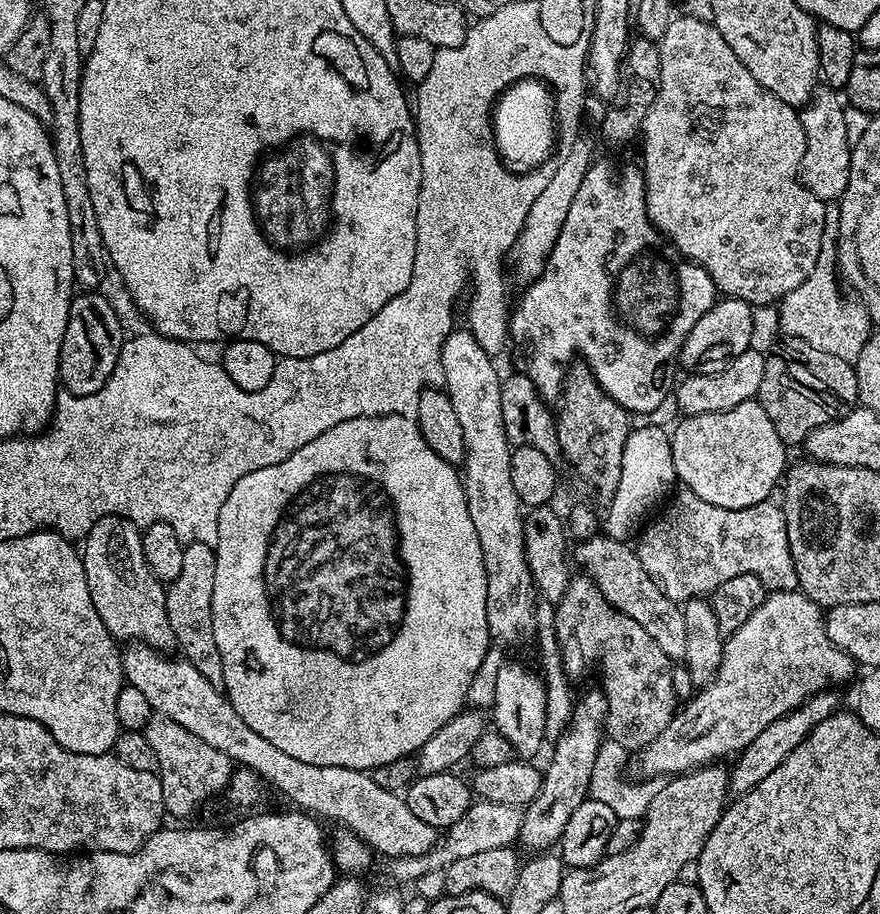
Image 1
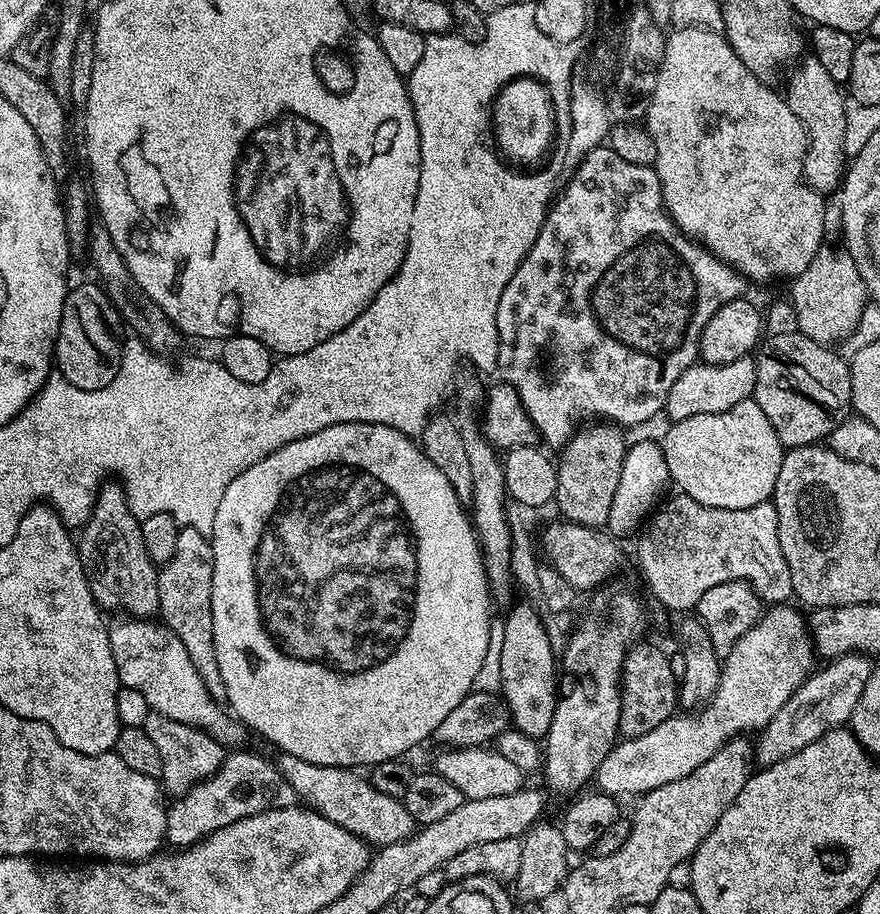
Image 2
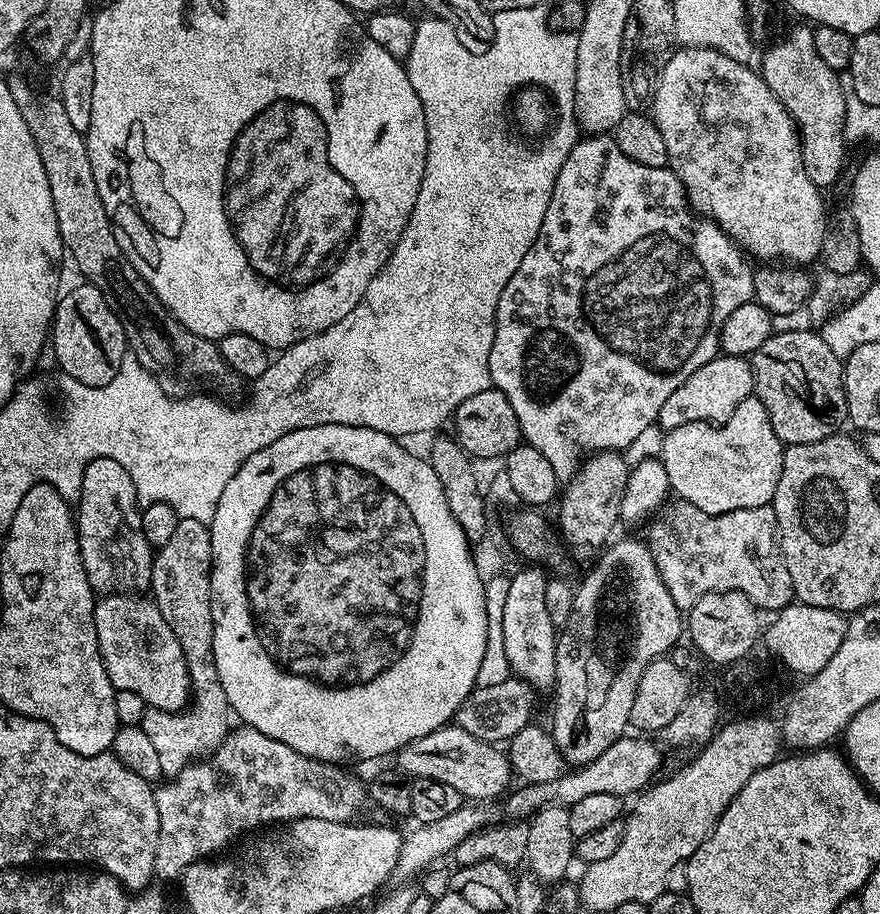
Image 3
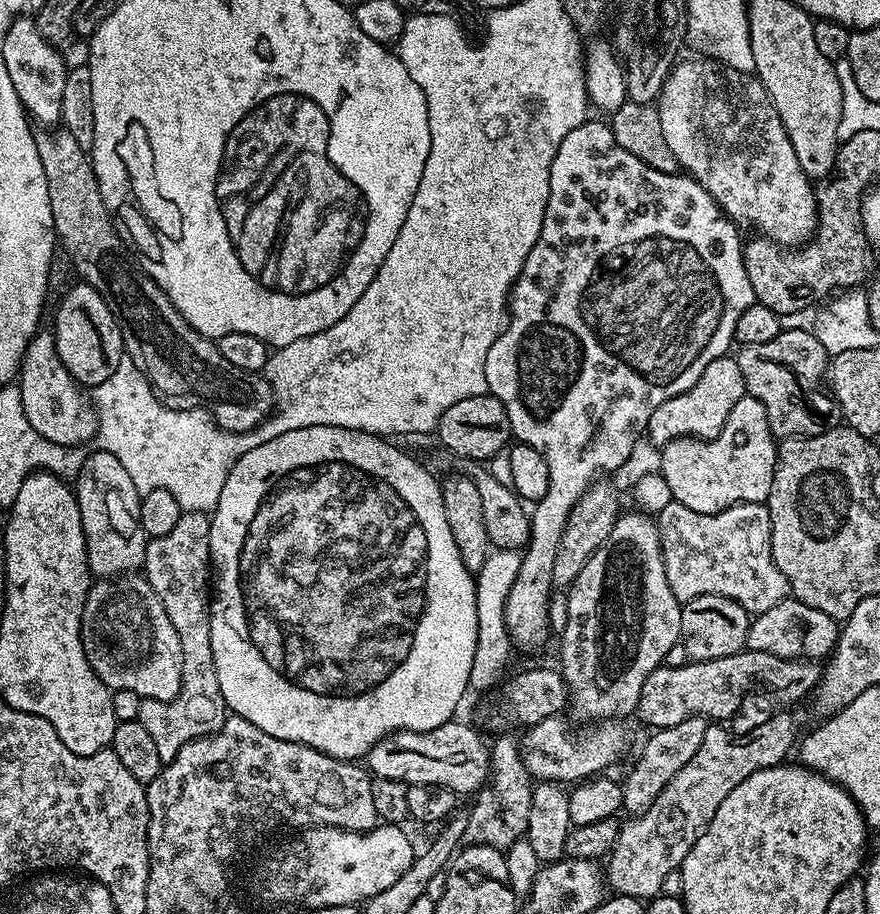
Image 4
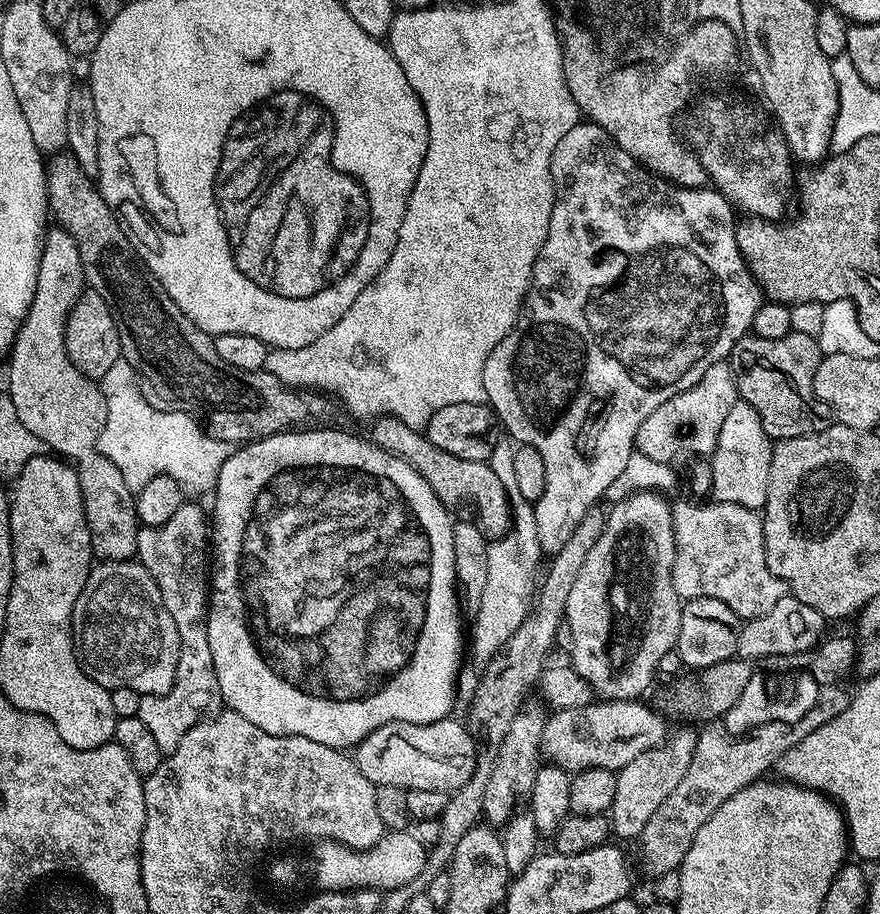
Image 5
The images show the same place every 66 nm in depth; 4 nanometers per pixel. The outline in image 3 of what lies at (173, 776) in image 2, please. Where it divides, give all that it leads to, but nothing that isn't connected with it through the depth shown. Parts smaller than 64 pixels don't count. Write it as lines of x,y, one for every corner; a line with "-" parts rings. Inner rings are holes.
208,666
204,676
205,680
197,679
194,684
194,704
200,707
200,712
204,716
199,716
198,713
192,711
181,714
179,712
148,710
145,711
144,717
139,722
138,726
142,730
146,730
147,736
150,737
150,743
158,750
158,759
162,761
165,777
177,776
182,769
193,763
194,757
204,758
213,751
212,720
208,716
220,716
223,712
229,711
228,699
222,690
220,681
216,679
215,667
-
188,752
193,752
196,756
191,756

